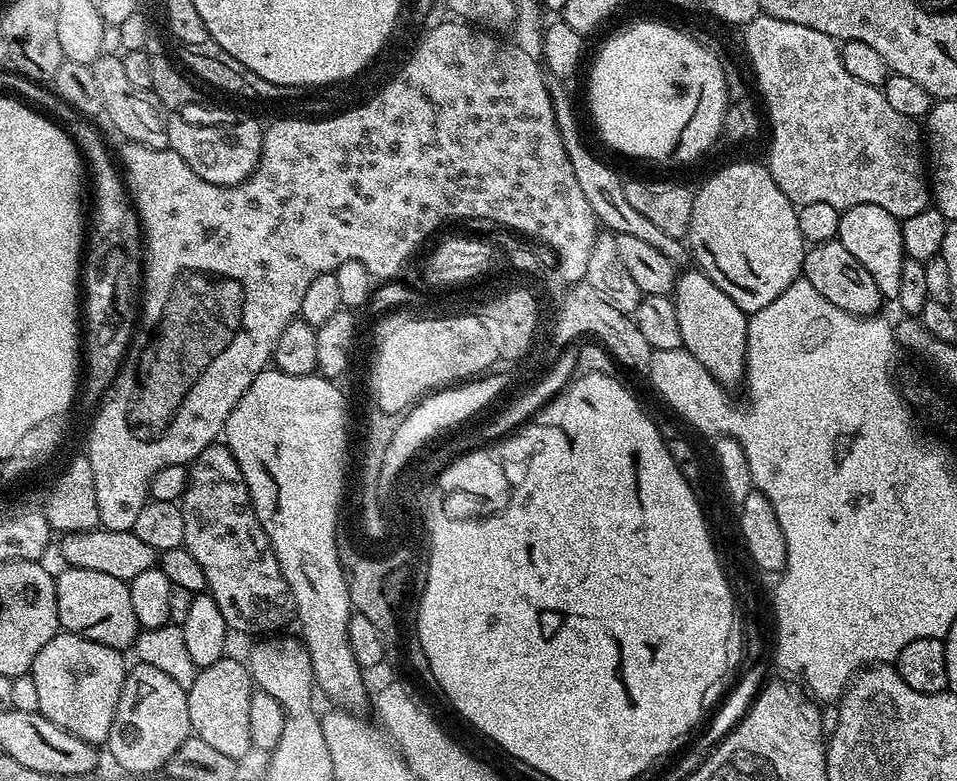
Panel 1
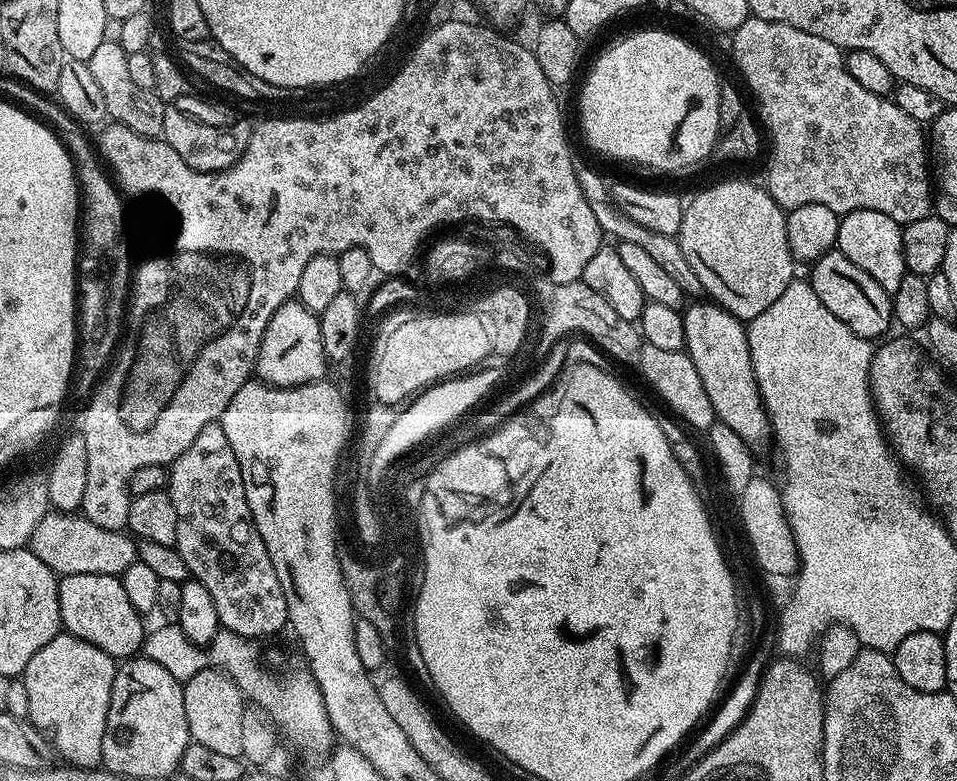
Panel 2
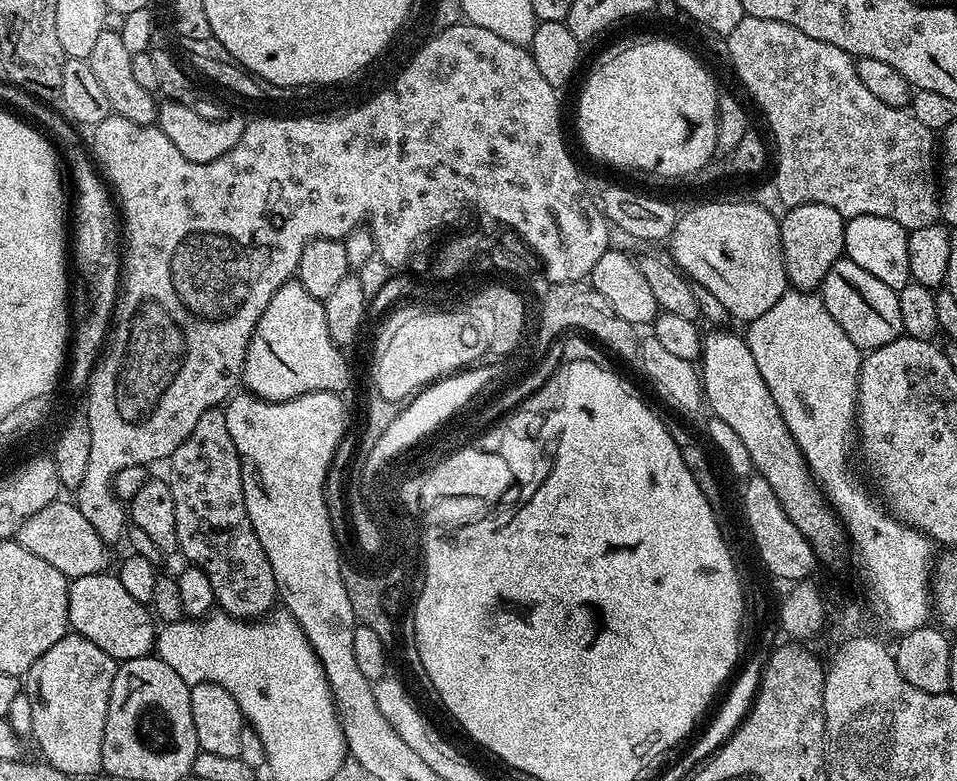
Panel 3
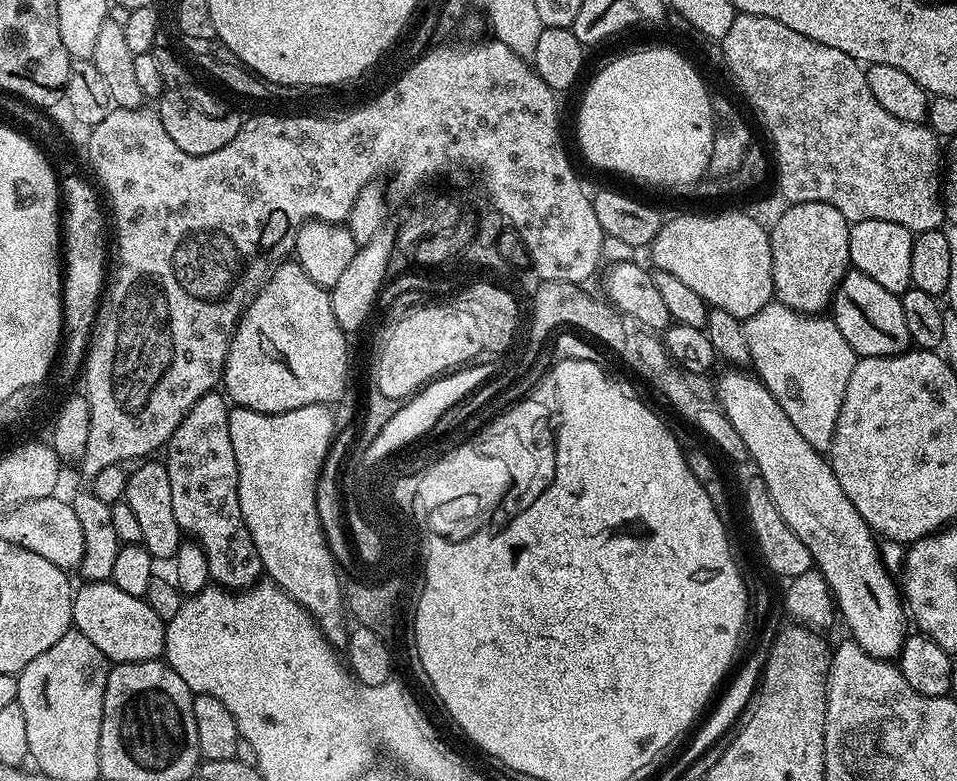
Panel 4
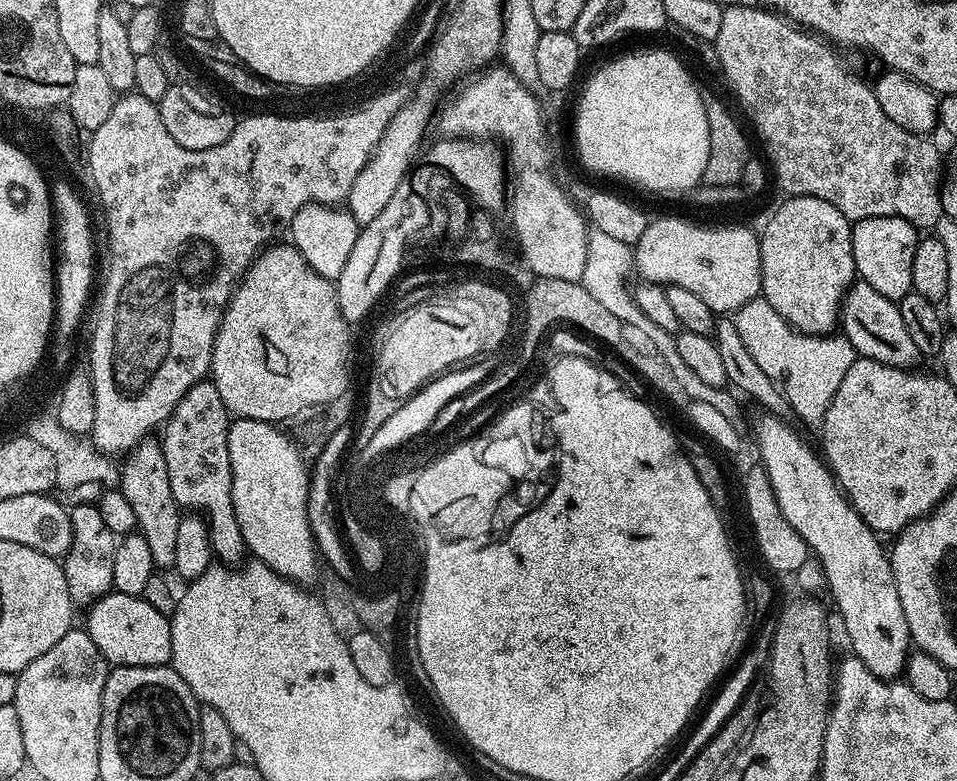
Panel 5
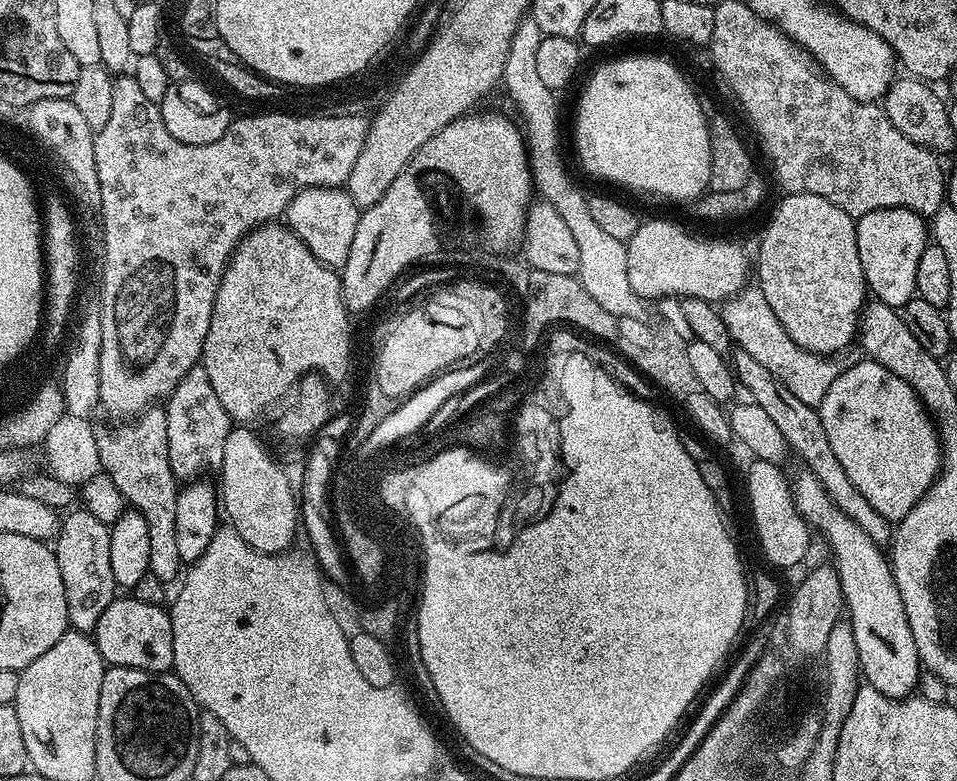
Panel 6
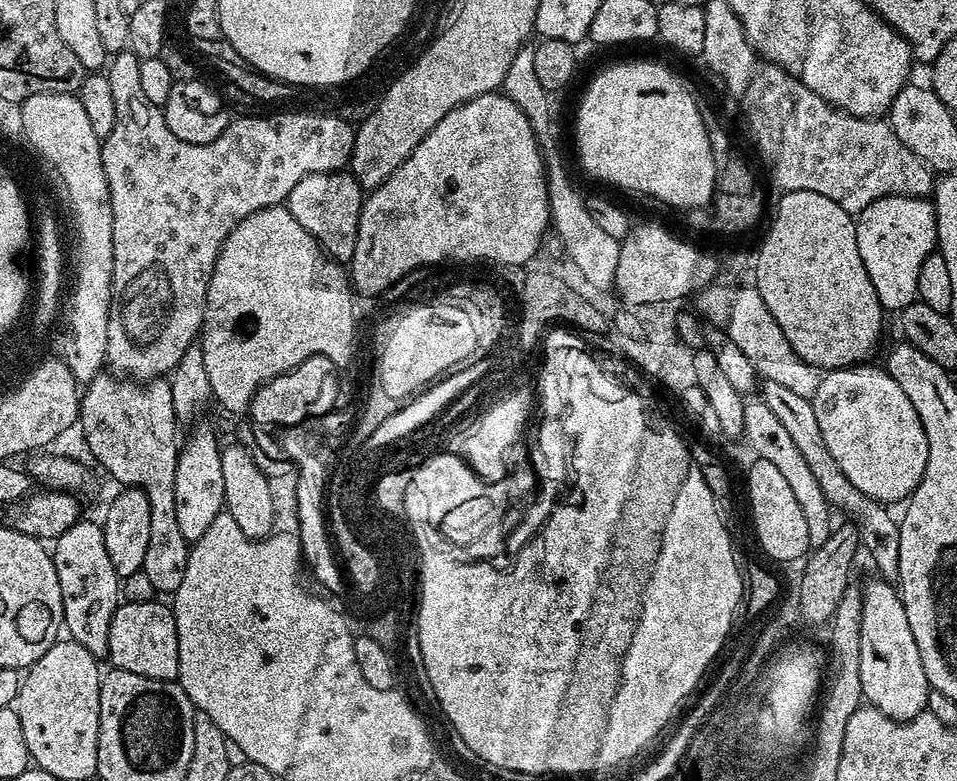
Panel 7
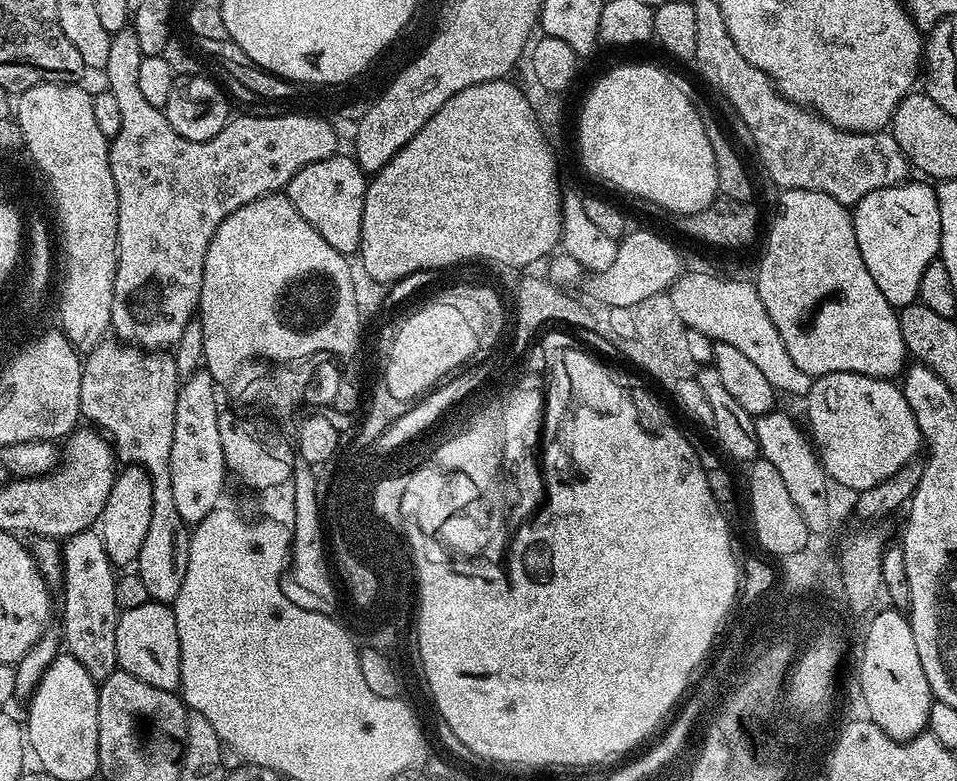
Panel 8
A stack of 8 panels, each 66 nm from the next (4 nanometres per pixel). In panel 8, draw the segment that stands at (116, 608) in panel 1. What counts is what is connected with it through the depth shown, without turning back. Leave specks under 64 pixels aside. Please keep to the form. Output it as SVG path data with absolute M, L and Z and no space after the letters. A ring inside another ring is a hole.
M155 602L125 608L119 613L116 629L119 671L134 674L134 678L142 678L142 682L150 682L158 690L176 692L180 687L180 643L175 611Z

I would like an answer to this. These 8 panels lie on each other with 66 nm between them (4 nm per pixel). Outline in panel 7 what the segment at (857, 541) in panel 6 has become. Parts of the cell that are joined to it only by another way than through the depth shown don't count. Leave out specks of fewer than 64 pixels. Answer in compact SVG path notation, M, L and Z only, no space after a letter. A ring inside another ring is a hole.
M873 578L865 586L862 612L862 690L864 700L892 720L912 720L928 707L929 686L926 670L922 670L922 658L918 654L918 642L910 634L910 622L906 622L904 603L900 601L897 589L887 580Z

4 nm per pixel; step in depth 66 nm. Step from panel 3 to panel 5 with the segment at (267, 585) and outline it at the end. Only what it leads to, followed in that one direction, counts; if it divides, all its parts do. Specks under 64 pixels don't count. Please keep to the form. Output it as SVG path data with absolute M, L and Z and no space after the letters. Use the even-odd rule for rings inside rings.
M203 380L196 383L183 396L181 402L172 411L171 418L163 425L162 433L164 432L164 436L160 438L163 457L166 458L167 478L170 480L170 490L174 494L176 504L181 509L208 516L213 553L221 563L228 566L241 563L245 559L243 556L246 556L247 553L241 527L238 526L237 515L234 514L233 510L233 476L230 470L229 456L229 426L231 421L229 410L222 402L222 396L217 387L210 380Z

